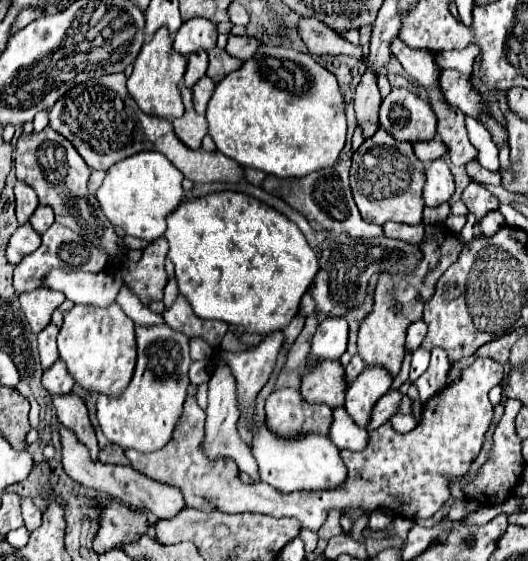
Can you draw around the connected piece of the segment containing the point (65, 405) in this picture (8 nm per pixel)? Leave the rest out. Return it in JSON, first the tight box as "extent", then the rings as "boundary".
{"extent":[54,394,98,460],"boundary":[[[64,394],[64,396],[54,396],[54,406],[58,412],[58,420],[78,436],[78,440],[90,450],[90,456],[96,460],[98,442],[94,428],[88,420],[88,410],[84,400],[76,394]]]}

